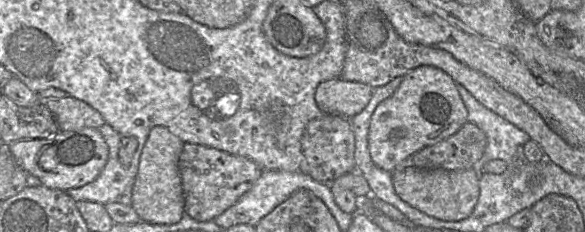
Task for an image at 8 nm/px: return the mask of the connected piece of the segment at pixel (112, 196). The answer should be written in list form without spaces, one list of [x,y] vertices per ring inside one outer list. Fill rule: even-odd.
[[[108,124],[98,129],[109,148],[106,165],[94,181],[66,192],[76,202],[92,201],[105,205],[119,202],[125,191],[131,191],[138,172],[141,153],[135,158],[132,157],[128,167],[121,165],[118,152],[122,136]]]

